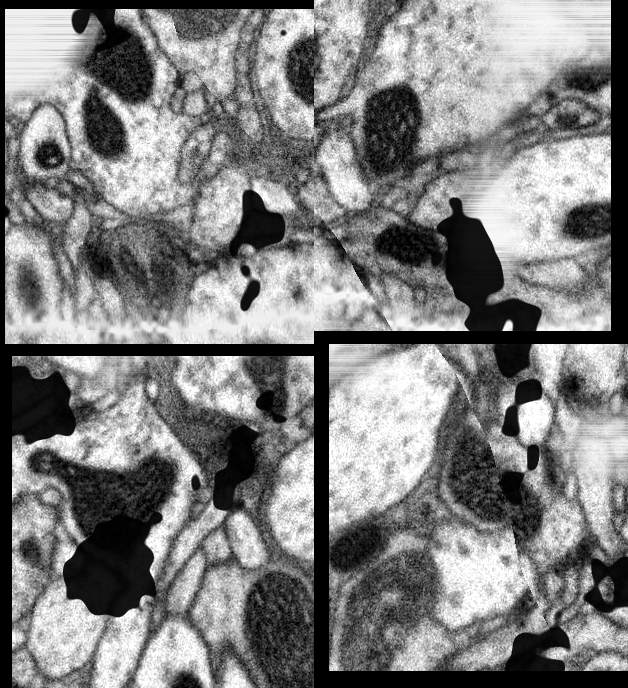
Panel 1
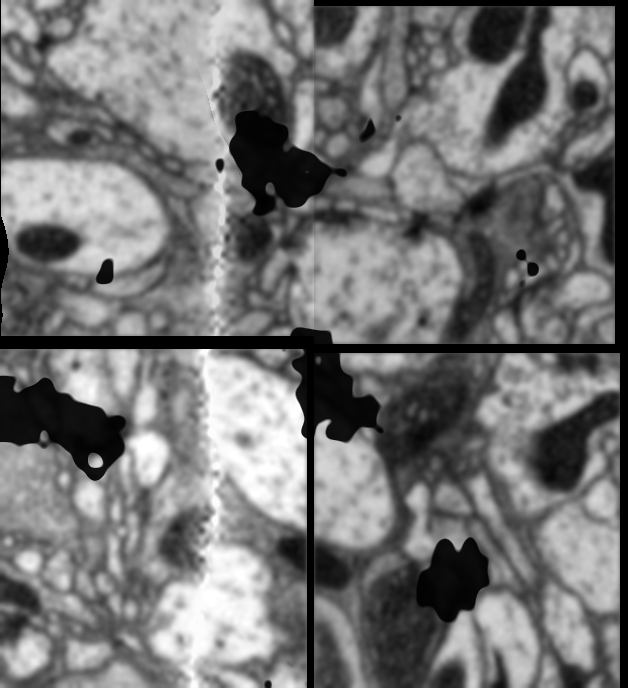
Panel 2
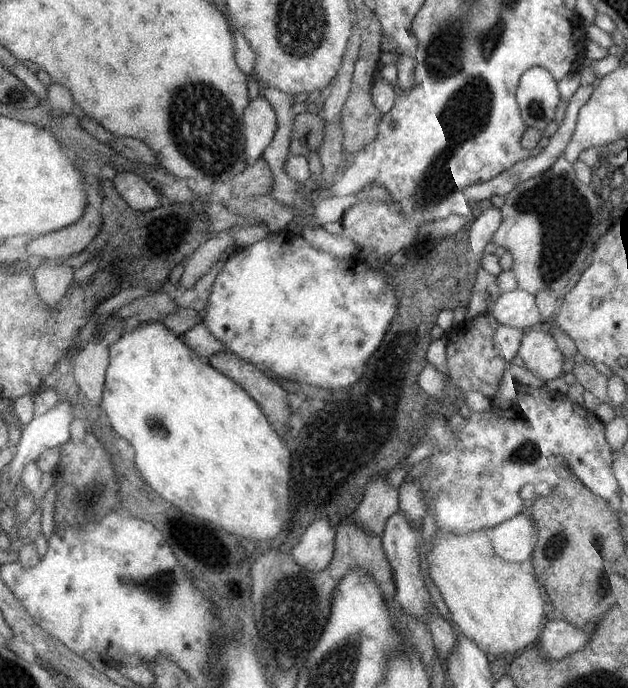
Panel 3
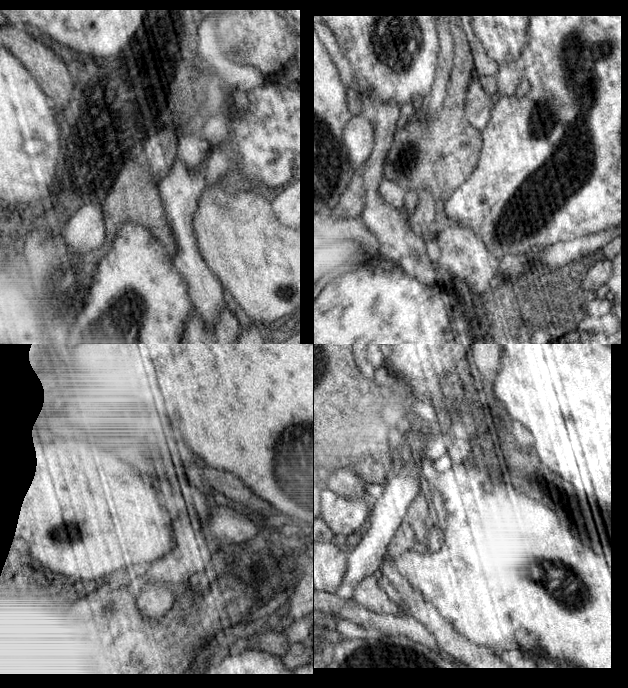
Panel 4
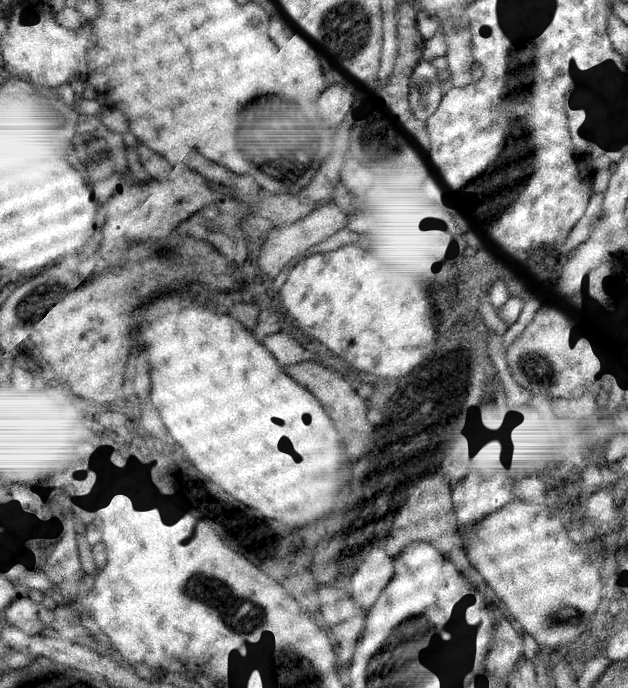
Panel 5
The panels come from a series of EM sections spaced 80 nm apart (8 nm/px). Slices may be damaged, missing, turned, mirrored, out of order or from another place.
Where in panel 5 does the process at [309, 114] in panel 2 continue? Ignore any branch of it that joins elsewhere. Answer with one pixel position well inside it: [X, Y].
[337, 100]

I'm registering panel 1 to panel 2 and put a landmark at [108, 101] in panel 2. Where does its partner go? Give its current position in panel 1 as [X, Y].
[535, 83]

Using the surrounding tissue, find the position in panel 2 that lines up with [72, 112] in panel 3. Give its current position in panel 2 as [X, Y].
[136, 146]

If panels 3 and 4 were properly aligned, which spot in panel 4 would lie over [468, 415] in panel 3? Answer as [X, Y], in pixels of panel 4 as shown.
[242, 85]

